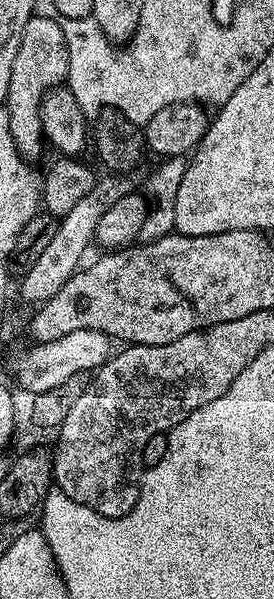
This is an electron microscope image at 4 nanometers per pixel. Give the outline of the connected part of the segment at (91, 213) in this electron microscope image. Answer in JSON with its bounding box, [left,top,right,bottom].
[19,179,129,302]

